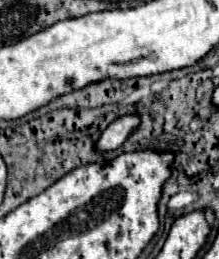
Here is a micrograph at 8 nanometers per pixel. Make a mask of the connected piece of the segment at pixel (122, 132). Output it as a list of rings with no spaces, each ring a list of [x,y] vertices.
[[[131,113],[131,115],[123,115],[119,119],[115,119],[101,135],[101,139],[97,141],[97,149],[99,151],[113,151],[119,145],[123,145],[123,141],[141,125],[141,117],[139,113]]]

